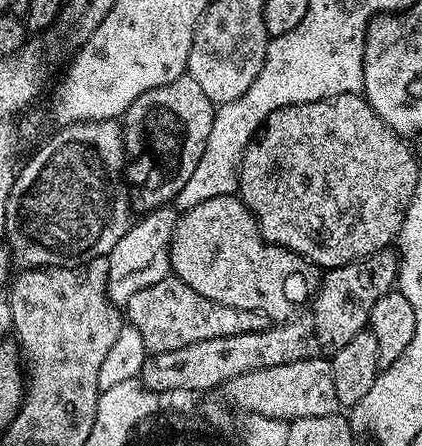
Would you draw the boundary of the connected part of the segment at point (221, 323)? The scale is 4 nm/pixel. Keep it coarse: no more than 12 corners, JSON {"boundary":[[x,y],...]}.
{"boundary":[[172,273],[125,304],[146,352],[262,332],[261,311],[218,306]]}

